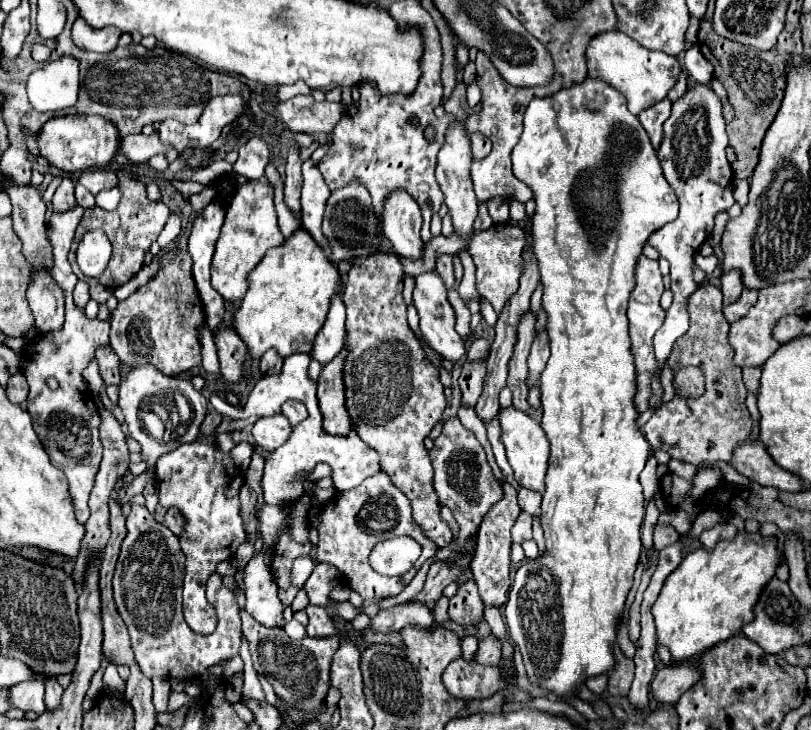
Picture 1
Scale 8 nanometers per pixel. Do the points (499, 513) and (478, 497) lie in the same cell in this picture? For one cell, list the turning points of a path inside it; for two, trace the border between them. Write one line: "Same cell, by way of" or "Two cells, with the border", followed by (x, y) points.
Two cells, with the border (469, 558), (475, 554), (478, 530), (484, 516), (496, 502), (499, 502), (504, 497), (502, 484)

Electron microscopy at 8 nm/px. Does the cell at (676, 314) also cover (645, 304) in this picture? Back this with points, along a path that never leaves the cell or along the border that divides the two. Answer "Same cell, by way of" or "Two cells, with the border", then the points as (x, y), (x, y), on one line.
Two cells, with the border (662, 368), (658, 364), (658, 361), (655, 357), (653, 340), (654, 334), (656, 334), (658, 328), (660, 328), (660, 326), (664, 324), (665, 311)

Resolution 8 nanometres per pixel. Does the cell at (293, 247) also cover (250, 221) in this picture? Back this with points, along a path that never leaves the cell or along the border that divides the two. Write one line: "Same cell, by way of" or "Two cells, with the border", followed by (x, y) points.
Two cells, with the border (242, 301), (248, 289), (248, 278), (252, 270), (264, 259), (265, 253), (268, 250), (280, 247), (285, 240)

